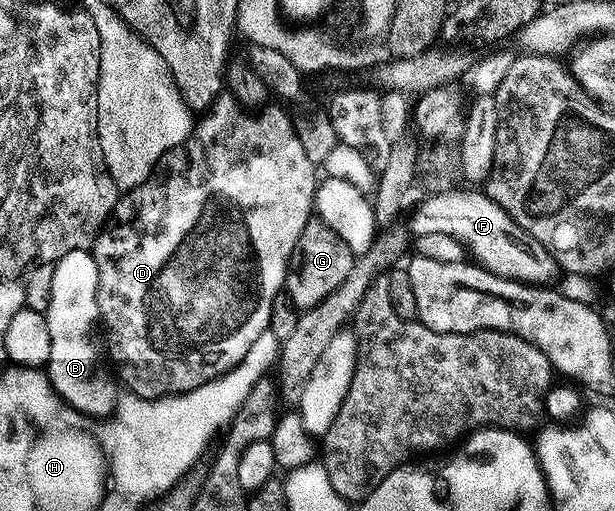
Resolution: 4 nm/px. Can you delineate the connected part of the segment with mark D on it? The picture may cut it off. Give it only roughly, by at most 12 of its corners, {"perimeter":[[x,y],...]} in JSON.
{"perimeter":[[218,94],[91,247],[120,385],[269,329],[318,167]]}

